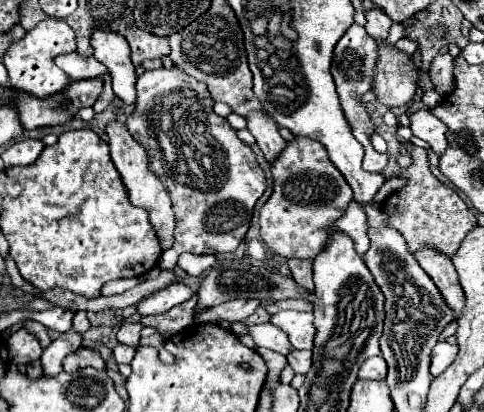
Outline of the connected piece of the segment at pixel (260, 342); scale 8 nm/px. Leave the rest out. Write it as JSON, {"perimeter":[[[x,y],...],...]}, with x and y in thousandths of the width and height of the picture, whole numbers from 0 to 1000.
{"perimeter":[[[558,784],[517,789],[512,813],[525,823],[529,842],[550,842],[550,847],[562,847],[562,852],[583,857],[583,862],[595,862],[599,847],[603,847],[603,837],[595,828],[595,813],[583,799],[562,794]]]}

